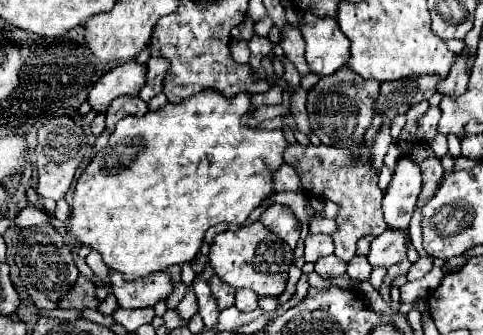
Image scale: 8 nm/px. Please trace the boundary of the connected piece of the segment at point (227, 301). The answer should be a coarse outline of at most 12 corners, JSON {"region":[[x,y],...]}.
{"region":[[211,276],[209,288],[219,310],[235,304],[235,288]]}

